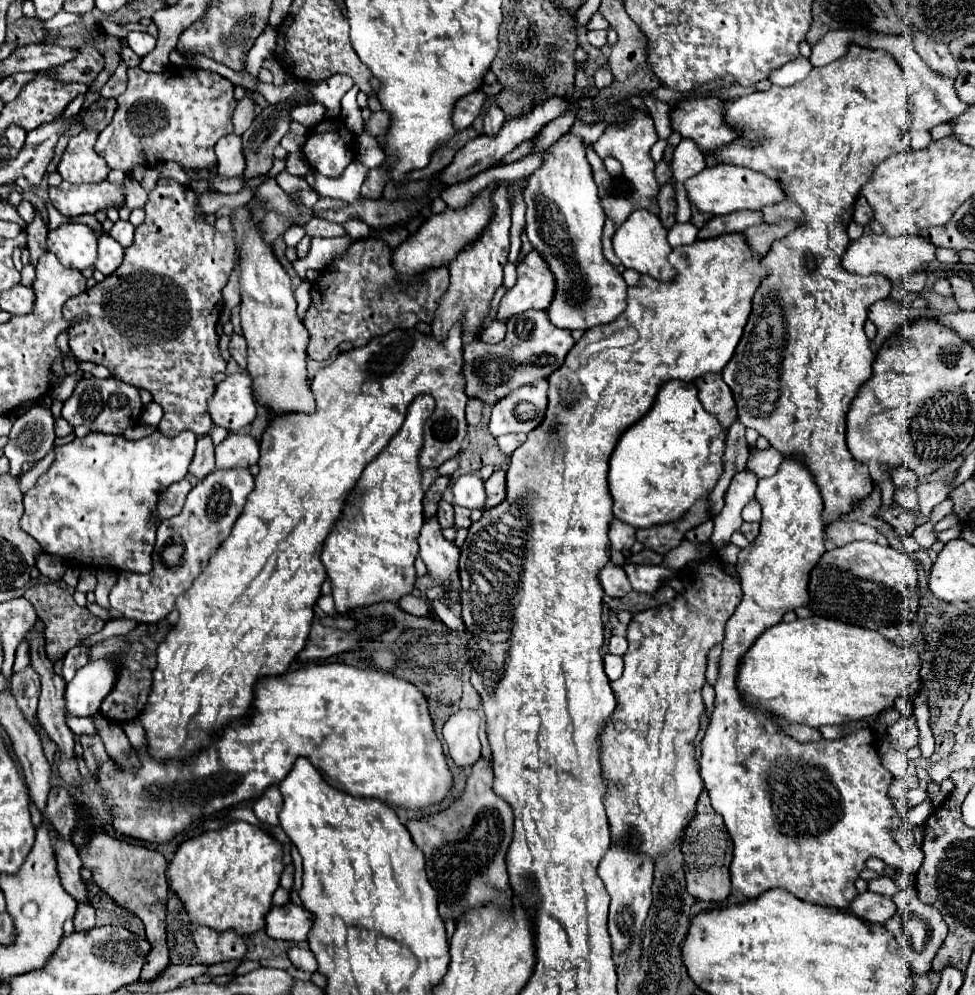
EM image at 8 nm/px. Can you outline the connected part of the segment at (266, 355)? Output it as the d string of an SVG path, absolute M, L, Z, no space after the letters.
M236 209L236 239L238 243L238 269L240 269L240 321L242 335L248 343L246 371L252 377L252 397L272 417L306 413L314 415L316 401L310 391L306 371L306 347L310 341L308 329L296 315L296 299L290 277L276 261L272 247L260 237L258 223L252 221L250 211Z

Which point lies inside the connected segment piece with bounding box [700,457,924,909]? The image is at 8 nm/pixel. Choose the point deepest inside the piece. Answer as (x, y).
(804, 817)

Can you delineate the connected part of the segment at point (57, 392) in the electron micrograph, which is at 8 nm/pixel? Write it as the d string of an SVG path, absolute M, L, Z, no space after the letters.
M68 375L66 377L66 381L58 387L58 389L52 389L50 391L50 395L52 397L56 397L56 399L68 399L68 395L74 391L74 387L76 387L76 381L78 381L78 375Z

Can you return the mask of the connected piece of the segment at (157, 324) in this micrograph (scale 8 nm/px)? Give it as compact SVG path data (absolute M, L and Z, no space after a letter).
M162 177L158 181L148 193L144 211L146 219L136 227L134 241L126 249L122 265L102 283L96 283L92 289L86 289L64 305L66 319L72 319L82 311L90 315L88 321L74 323L68 329L68 345L76 359L104 365L112 377L138 389L148 389L152 399L164 409L164 417L158 425L162 435L176 437L182 431L194 431L196 437L204 437L212 429L212 419L206 411L214 391L212 377L226 371L226 361L218 349L216 323L224 309L222 287L236 261L234 235L220 233L214 225L208 225L206 215L198 207L196 193L188 185L180 185L172 179Z

